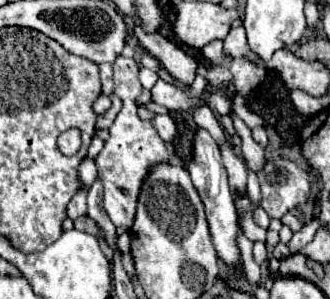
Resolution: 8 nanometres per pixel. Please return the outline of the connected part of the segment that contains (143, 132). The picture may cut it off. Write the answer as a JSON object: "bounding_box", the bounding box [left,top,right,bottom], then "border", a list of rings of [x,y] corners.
{"bounding_box":[95,100,169,228],"border":[[[123,100],[123,108],[117,114],[113,126],[109,128],[109,140],[105,140],[105,148],[101,154],[95,158],[99,176],[103,180],[103,202],[105,202],[105,212],[109,214],[111,222],[115,226],[131,228],[133,218],[135,218],[135,204],[139,196],[141,182],[153,162],[167,162],[169,160],[169,150],[165,142],[157,136],[157,130],[149,120],[141,120],[137,116],[137,106],[135,100]]]}

